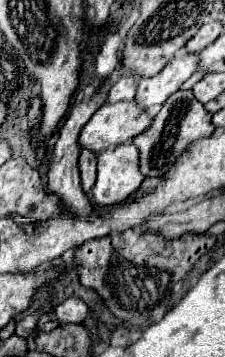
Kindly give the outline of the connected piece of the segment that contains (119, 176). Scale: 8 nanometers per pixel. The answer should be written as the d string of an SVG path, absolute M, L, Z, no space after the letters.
M134 143L116 145L98 155L98 179L92 187L94 203L112 207L126 201L144 181L140 171L140 151Z

